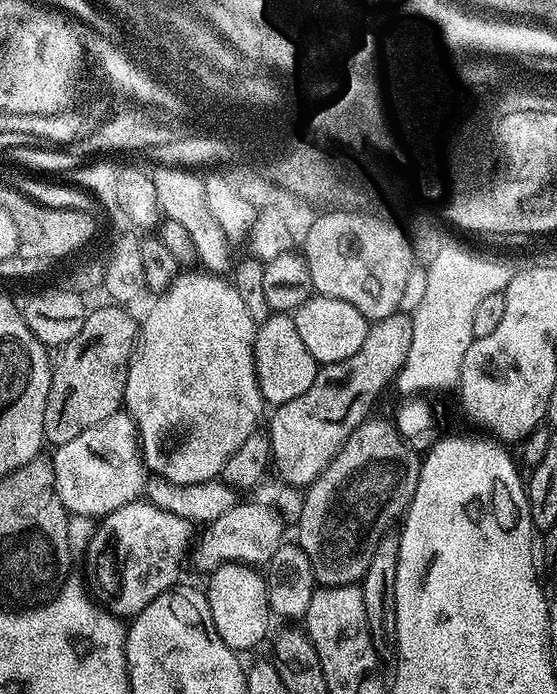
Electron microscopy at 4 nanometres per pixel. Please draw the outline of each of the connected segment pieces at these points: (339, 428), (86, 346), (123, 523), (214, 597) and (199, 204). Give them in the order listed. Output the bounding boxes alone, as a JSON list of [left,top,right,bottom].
[[266,311,414,489],[44,304,138,447],[88,498,194,618],[206,564,272,652],[150,164,232,275]]

